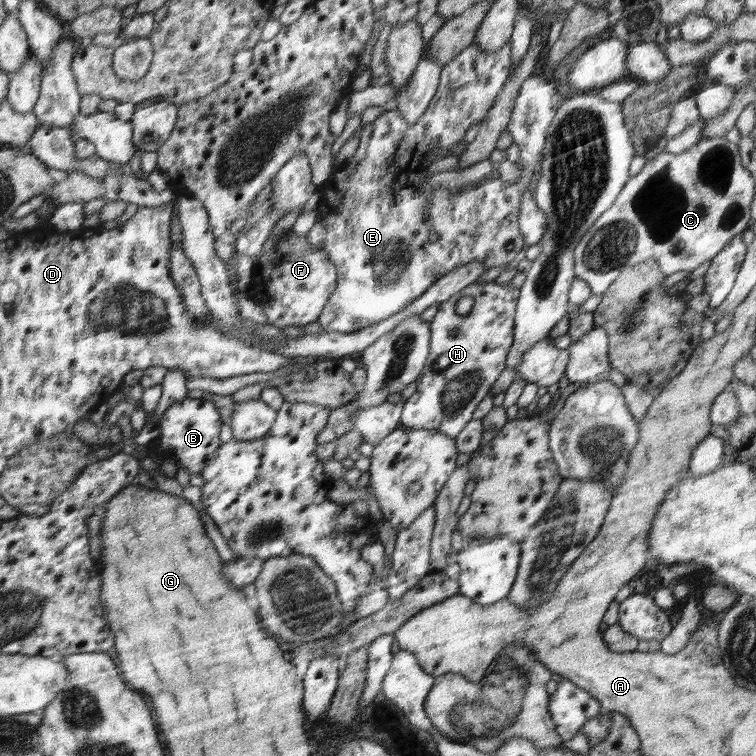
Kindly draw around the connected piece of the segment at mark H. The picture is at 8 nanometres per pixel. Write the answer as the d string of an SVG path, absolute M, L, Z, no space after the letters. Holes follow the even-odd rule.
M474 282L439 305L437 315L430 323L429 355L422 374L416 380L416 392L403 404L400 426L439 430L452 438L460 434L466 422L472 420L472 412L476 410L480 400L489 395L500 373L506 368L507 356L514 344L515 310L518 308L519 293L518 288L512 288L508 283ZM462 296L472 296L475 300L473 309L464 316L457 315L453 308L454 303Z

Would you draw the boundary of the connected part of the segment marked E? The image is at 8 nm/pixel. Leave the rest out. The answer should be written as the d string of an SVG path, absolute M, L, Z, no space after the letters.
M510 42L492 53L471 45L441 68L435 96L416 123L408 125L396 108L389 106L382 117L362 128L358 148L347 164L352 172L344 175L348 188L338 206L340 210L324 212L324 209L316 209L317 222L328 227L321 247L339 268L339 289L335 290L318 318L324 331L349 333L386 320L406 309L439 278L459 266L482 262L486 271L496 267L506 270L506 264L516 258L524 244L519 230L519 208L524 191L534 183L533 173L524 172L518 182L510 184L510 194L504 196L470 196L470 200L458 200L456 196L438 196L448 192L445 188L433 190L426 196L416 190L428 178L424 177L432 163L426 160L428 150L446 150L458 144L474 122L480 124L478 120L487 117L486 112L493 108L494 100L509 79L510 56Z

